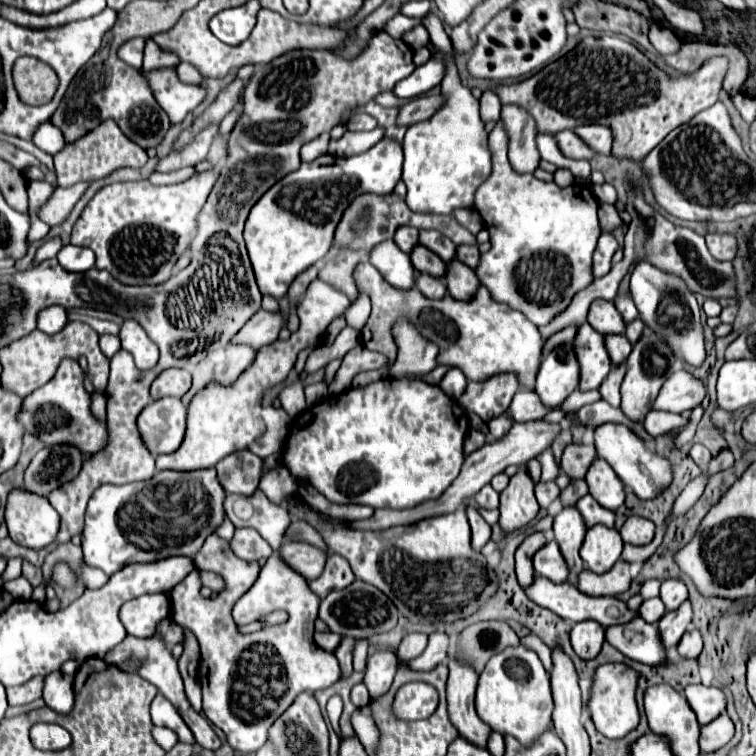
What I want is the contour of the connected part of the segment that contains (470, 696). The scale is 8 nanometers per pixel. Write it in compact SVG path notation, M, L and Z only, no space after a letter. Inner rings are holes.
M450 660L448 668L450 668L448 688L446 688L448 716L464 740L480 748L486 748L492 730L488 724L484 724L478 718L474 710L474 692L478 684L478 674L472 670L472 666L456 660Z

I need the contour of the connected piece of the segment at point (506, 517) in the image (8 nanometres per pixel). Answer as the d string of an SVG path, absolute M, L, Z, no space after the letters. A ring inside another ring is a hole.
M526 464L518 466L508 488L500 494L500 526L504 532L526 526L536 518L538 510L540 506L534 498L534 480L530 478Z

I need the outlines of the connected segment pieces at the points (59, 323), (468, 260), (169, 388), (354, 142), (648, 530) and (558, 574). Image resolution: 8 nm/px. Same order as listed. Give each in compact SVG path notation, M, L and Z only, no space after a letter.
M60 306L44 308L38 316L38 330L46 332L46 334L56 334L66 326L66 322L68 322L68 314L64 308L60 308Z
M464 244L464 246L456 248L456 258L458 258L460 262L464 262L466 266L470 266L470 268L476 268L476 266L478 266L478 256L480 256L478 246L468 246L468 244Z
M166 368L156 376L156 380L150 386L150 394L154 400L164 396L176 396L182 398L190 388L190 372L184 368Z
M374 128L372 132L350 132L350 130L346 130L346 134L340 140L330 140L328 152L334 156L348 158L348 156L370 150L376 142L380 142L380 138L382 138L380 128Z
M630 516L620 528L620 534L624 542L644 546L650 544L654 538L654 524L642 516Z
M556 542L544 544L544 548L540 548L540 552L536 552L536 556L532 558L532 564L534 564L534 572L538 576L544 576L552 582L568 580L568 566L564 564L564 558L562 558Z

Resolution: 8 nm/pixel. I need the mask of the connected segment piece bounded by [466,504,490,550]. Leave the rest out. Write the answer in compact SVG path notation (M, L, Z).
M472 504L466 506L466 514L468 514L468 522L472 526L472 546L476 550L482 550L482 546L490 540L490 524L480 516L476 506L472 506Z

